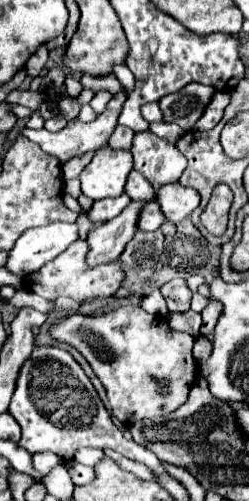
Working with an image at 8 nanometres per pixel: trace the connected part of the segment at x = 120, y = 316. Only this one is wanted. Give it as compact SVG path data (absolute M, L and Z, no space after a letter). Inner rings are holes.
M124 305L124 307L118 307L100 317L74 313L66 321L52 325L50 335L52 335L52 339L64 341L64 343L76 347L86 357L86 361L92 365L96 377L102 381L102 385L108 393L112 413L124 425L132 425L134 421L142 421L146 417L166 415L174 409L178 409L186 401L192 381L198 375L198 363L192 357L194 337L188 333L182 333L182 331L170 329L164 317L150 315L142 307L136 307L136 305ZM160 383L166 383L170 393L160 393Z

